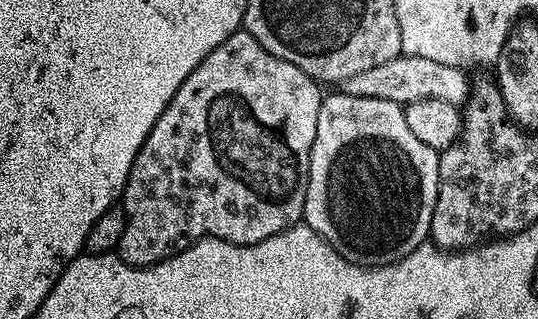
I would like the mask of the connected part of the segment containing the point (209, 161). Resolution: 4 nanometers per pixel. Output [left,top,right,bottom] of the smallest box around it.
[118,31,322,267]

